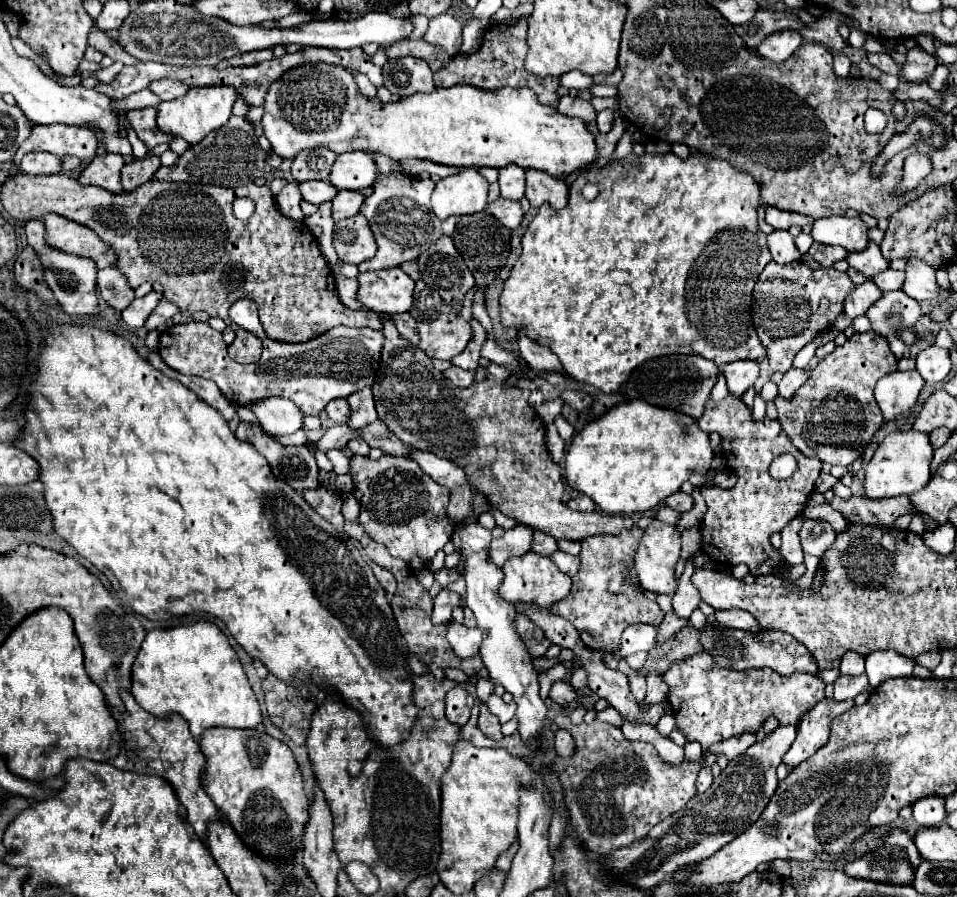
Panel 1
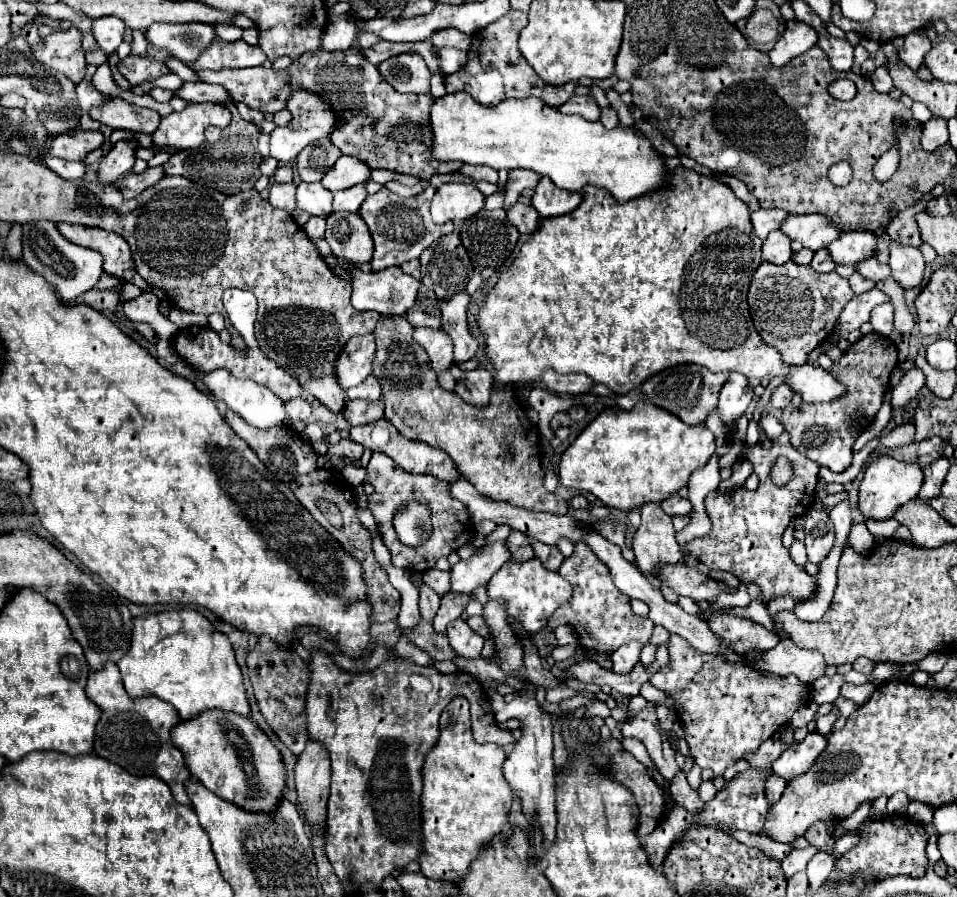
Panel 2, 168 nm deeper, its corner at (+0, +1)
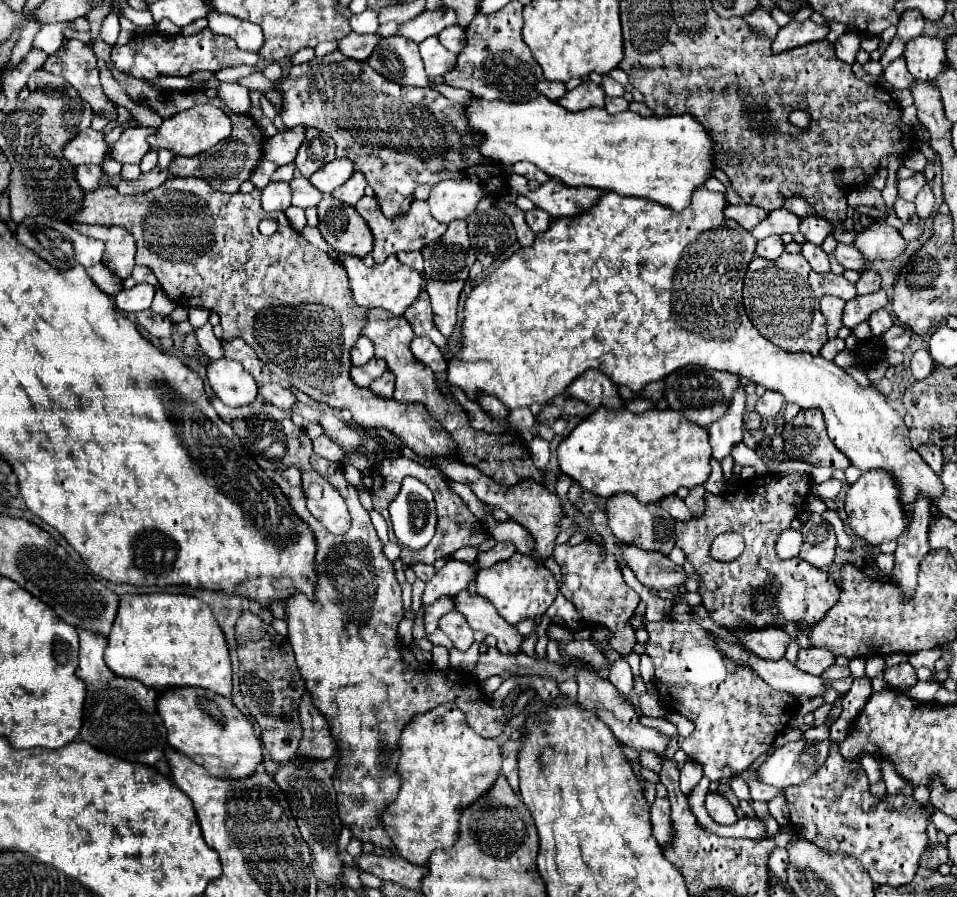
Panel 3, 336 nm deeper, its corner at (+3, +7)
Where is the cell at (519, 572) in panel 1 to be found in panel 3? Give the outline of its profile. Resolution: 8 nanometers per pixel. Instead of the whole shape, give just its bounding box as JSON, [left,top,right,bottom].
[476,554,560,624]

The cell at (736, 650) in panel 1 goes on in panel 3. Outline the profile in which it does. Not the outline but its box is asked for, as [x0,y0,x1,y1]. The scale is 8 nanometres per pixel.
[796,648,834,676]

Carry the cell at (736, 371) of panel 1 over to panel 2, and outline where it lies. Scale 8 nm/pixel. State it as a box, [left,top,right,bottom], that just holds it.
[719,372,753,430]

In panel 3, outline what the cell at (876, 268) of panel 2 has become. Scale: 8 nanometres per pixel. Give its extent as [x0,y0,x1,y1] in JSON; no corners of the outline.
[836,244,868,272]

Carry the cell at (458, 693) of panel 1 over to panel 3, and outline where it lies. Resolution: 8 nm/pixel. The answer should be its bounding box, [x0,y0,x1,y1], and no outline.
[382,704,502,866]

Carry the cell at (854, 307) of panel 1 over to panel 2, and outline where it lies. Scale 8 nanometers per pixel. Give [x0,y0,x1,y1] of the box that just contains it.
[839,288,891,332]

